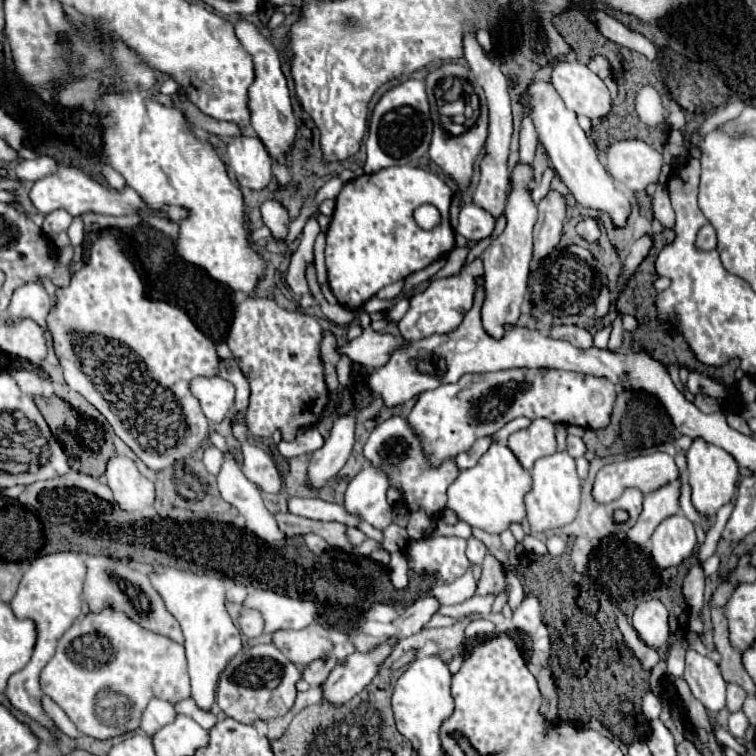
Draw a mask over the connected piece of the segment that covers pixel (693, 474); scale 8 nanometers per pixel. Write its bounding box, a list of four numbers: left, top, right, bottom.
[686,440,740,514]

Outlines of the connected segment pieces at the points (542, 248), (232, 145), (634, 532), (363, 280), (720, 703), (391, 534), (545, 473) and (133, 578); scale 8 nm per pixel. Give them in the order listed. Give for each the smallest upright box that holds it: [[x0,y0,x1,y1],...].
[[534,192,566,264],[226,134,272,190],[626,480,680,546],[326,166,454,310],[684,648,726,714],[380,524,408,550],[526,452,580,532],[84,556,184,644]]

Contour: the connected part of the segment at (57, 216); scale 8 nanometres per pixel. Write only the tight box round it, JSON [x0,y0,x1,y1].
[42,210,72,238]

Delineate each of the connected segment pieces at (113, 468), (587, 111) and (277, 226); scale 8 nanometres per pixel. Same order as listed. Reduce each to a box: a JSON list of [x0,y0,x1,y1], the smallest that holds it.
[[106,456,156,512],[552,60,612,120],[260,200,290,240]]

